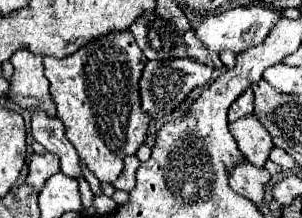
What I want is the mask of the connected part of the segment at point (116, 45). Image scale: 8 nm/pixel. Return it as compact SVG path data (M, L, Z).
M130 30L106 34L82 46L76 54L66 56L62 60L48 58L48 56L44 58L44 76L50 82L52 102L56 104L56 116L66 128L66 138L78 150L80 160L86 164L86 168L102 184L112 184L124 168L124 162L122 162L124 156L134 156L138 148L146 142L146 128L148 128L150 116L140 110L140 94L138 94L138 78L142 74L144 62L146 58L140 52L138 44L134 42L134 36Z

